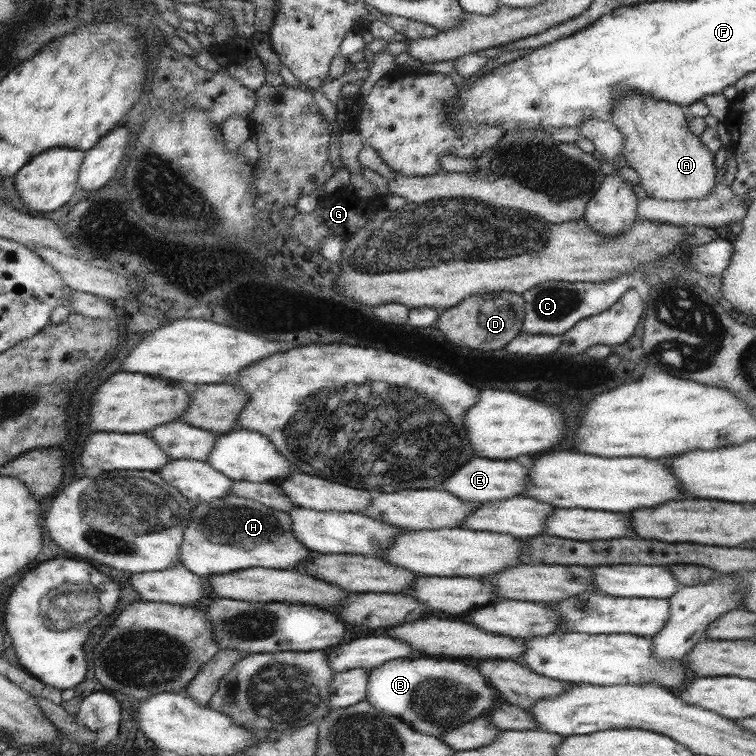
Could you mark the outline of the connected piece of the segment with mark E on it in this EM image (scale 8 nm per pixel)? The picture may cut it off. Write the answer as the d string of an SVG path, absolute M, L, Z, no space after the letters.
M471 458L465 462L465 465L460 466L453 475L449 475L443 481L443 490L447 490L449 494L453 494L455 498L467 500L467 502L484 503L489 501L498 501L519 492L523 492L523 480L529 477L529 468L519 466L519 463L512 459L507 460L485 460L485 458Z

